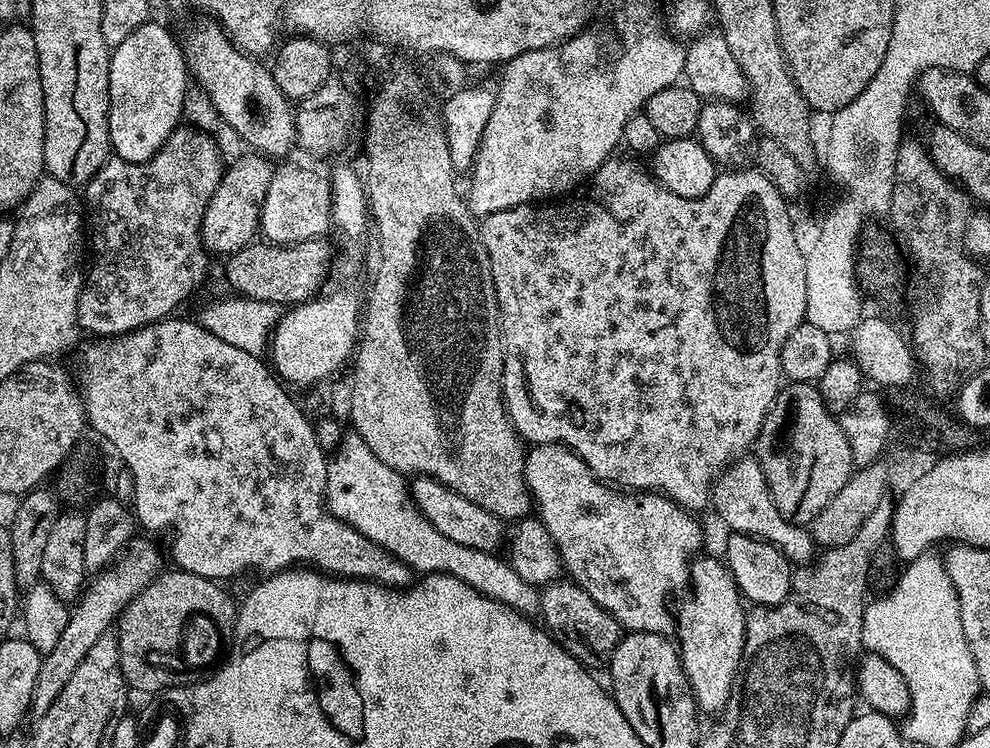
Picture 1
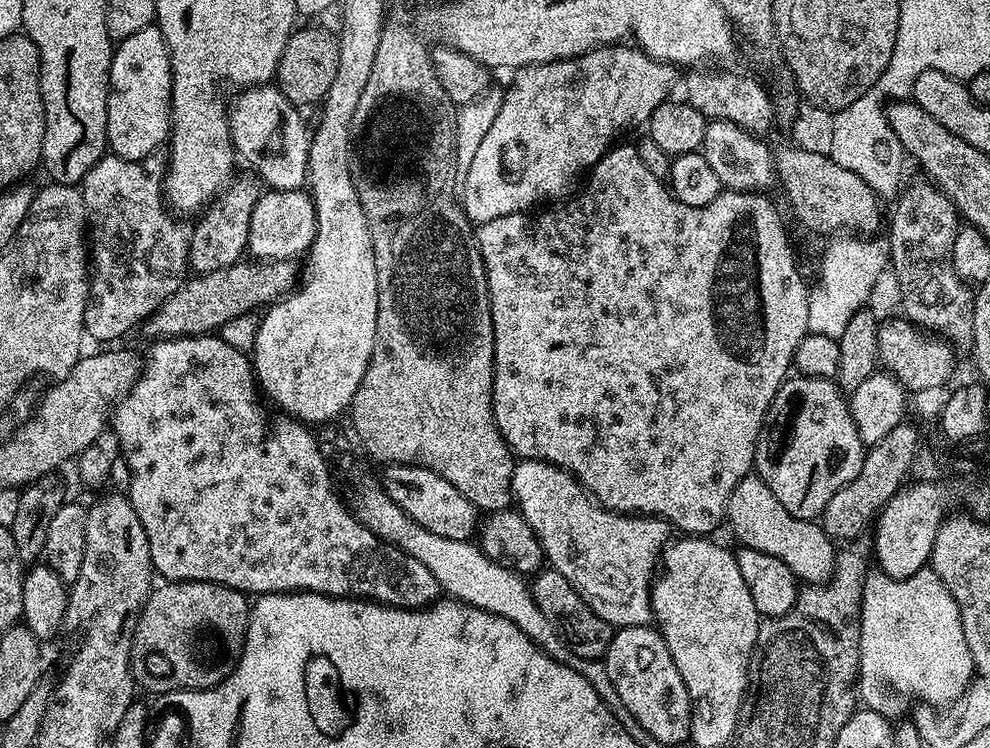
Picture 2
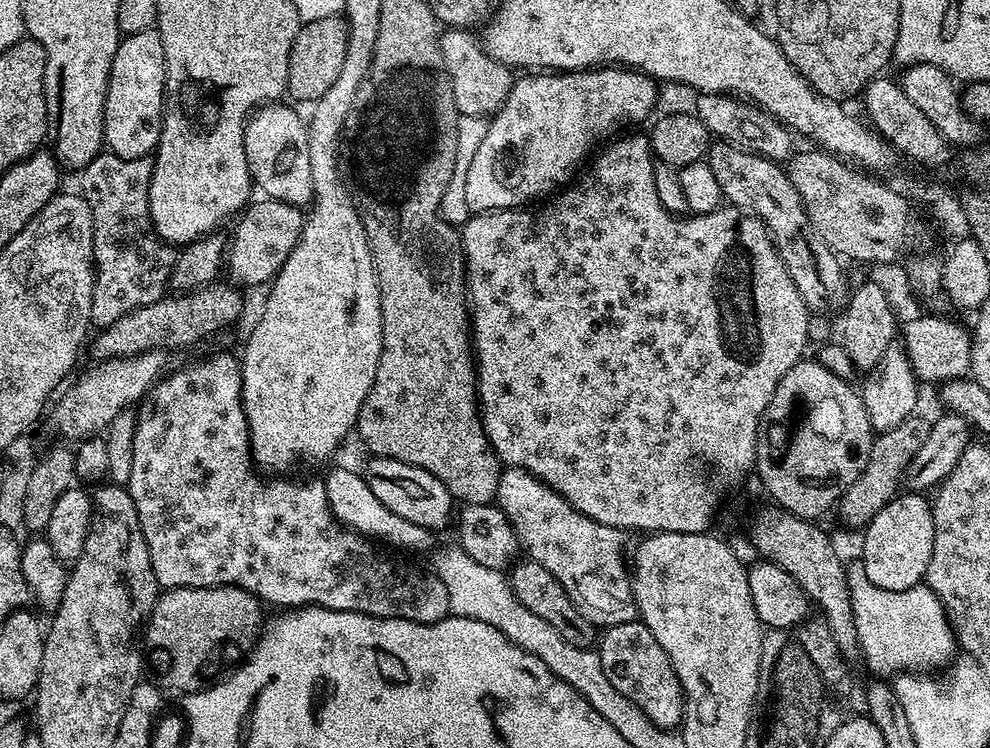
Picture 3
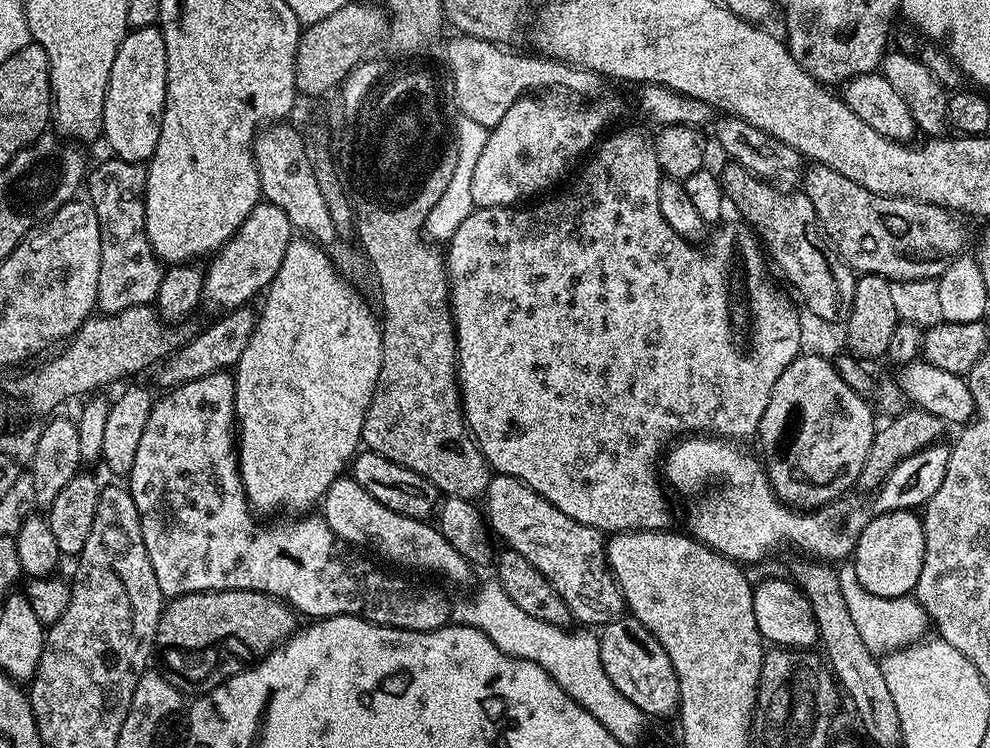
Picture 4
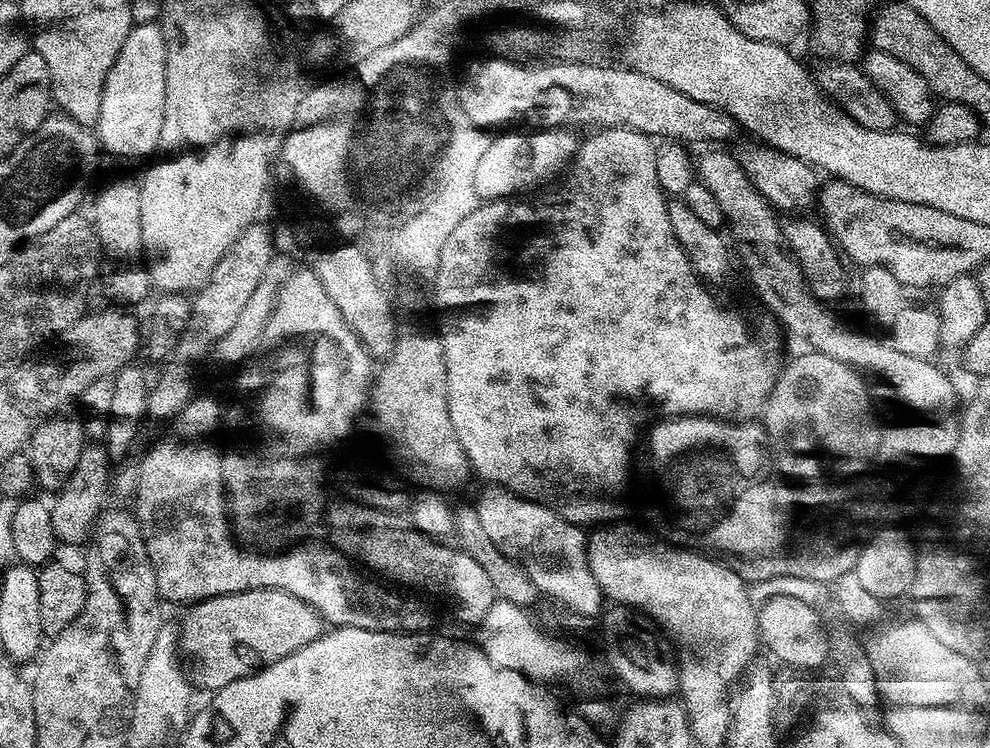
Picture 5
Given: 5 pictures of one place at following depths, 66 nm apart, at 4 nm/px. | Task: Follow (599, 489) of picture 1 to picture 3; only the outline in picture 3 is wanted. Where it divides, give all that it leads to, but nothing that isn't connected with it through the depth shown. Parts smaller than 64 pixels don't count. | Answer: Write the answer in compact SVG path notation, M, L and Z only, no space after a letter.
M505 467L501 471L495 503L514 526L516 538L520 541L520 547L526 553L527 559L537 560L542 566L546 566L546 570L550 570L550 574L554 574L554 578L558 578L558 582L562 582L574 606L578 606L578 610L591 624L611 626L637 619L632 578L626 563L626 548L625 552L623 548L625 533L621 529L602 526L602 522L586 518L581 512L574 510L574 506L570 506L570 502L566 502L566 498L555 492L550 485L543 480L537 480L521 468Z

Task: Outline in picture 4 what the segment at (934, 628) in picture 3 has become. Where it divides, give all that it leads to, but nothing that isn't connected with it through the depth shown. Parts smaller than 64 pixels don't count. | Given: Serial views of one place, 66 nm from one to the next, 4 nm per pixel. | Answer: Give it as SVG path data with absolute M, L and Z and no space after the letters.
M844 562L839 565L838 586L842 588L842 598L846 600L846 610L850 610L850 619L854 622L862 642L866 642L866 646L873 654L897 652L900 648L906 648L909 644L917 643L927 633L924 631L929 631L930 621L928 615L924 607L917 600L911 595L895 596L891 600L890 598L882 598L881 596L870 594L870 590L866 590L862 586L862 582L858 582L855 563Z

